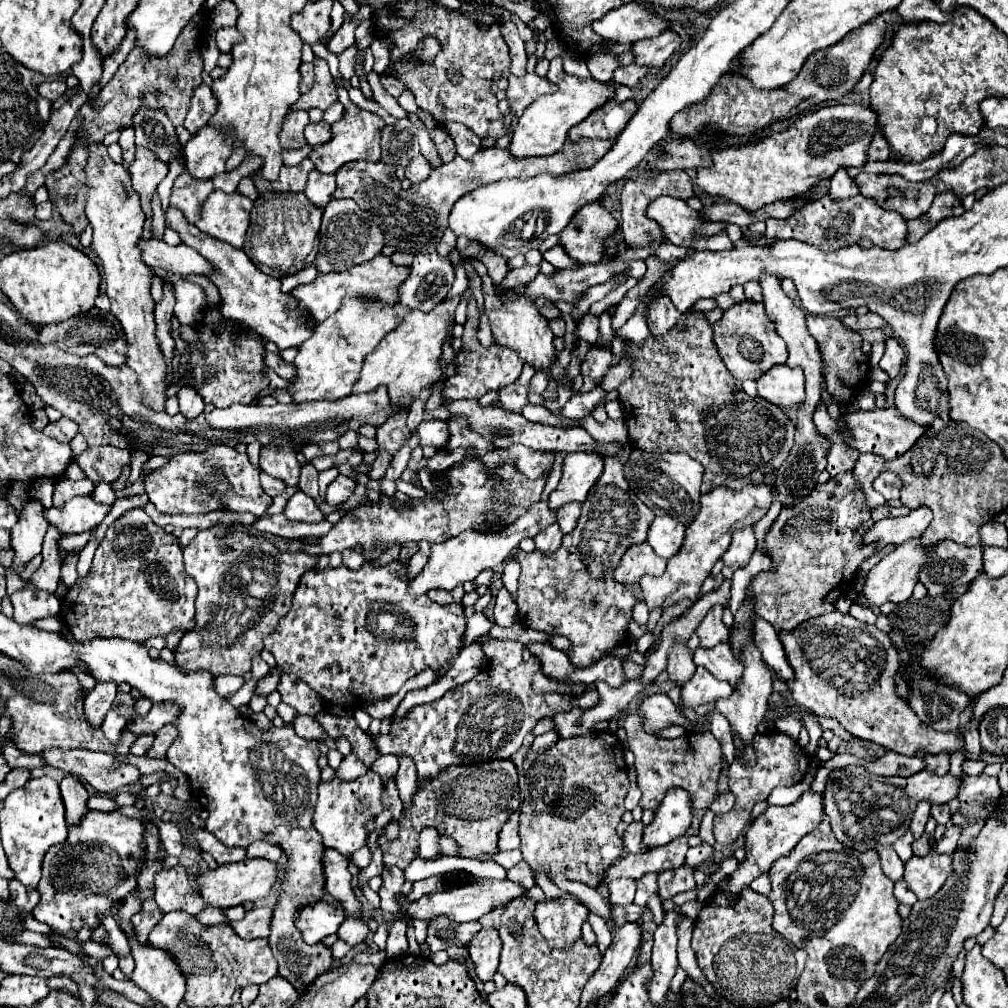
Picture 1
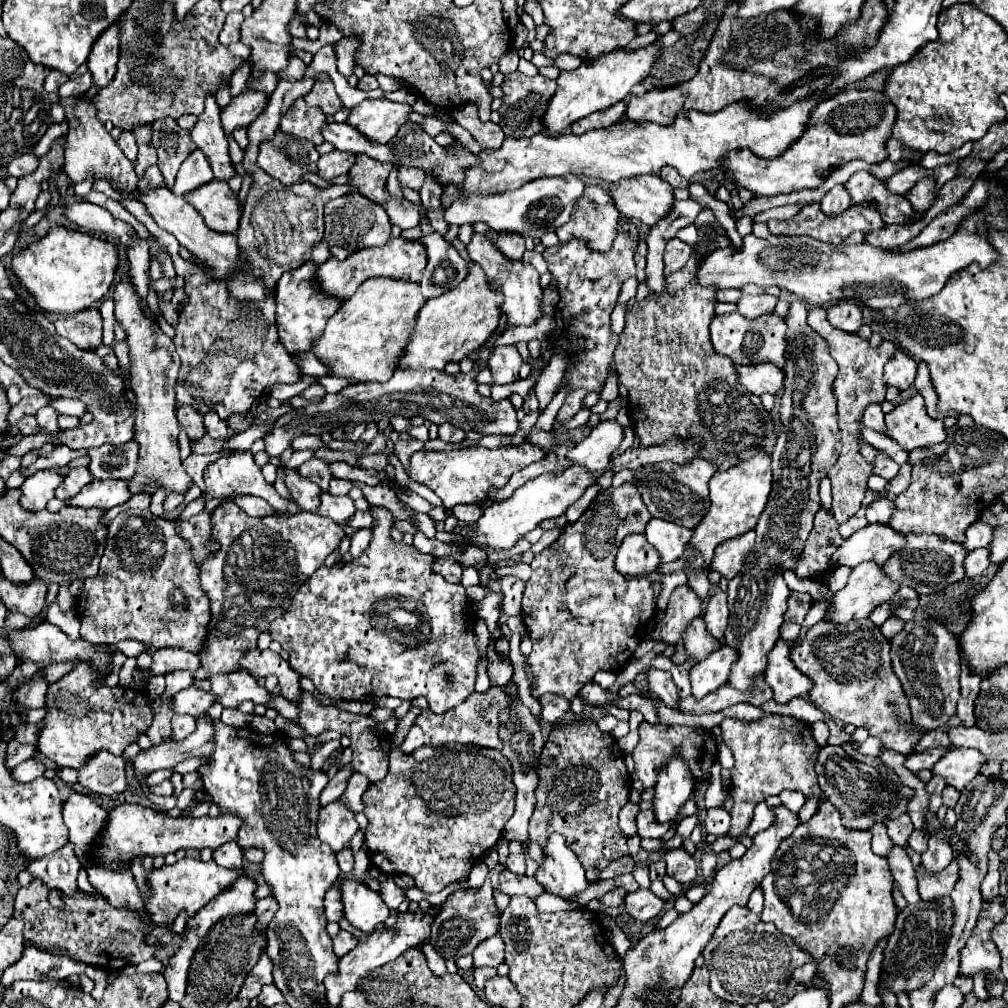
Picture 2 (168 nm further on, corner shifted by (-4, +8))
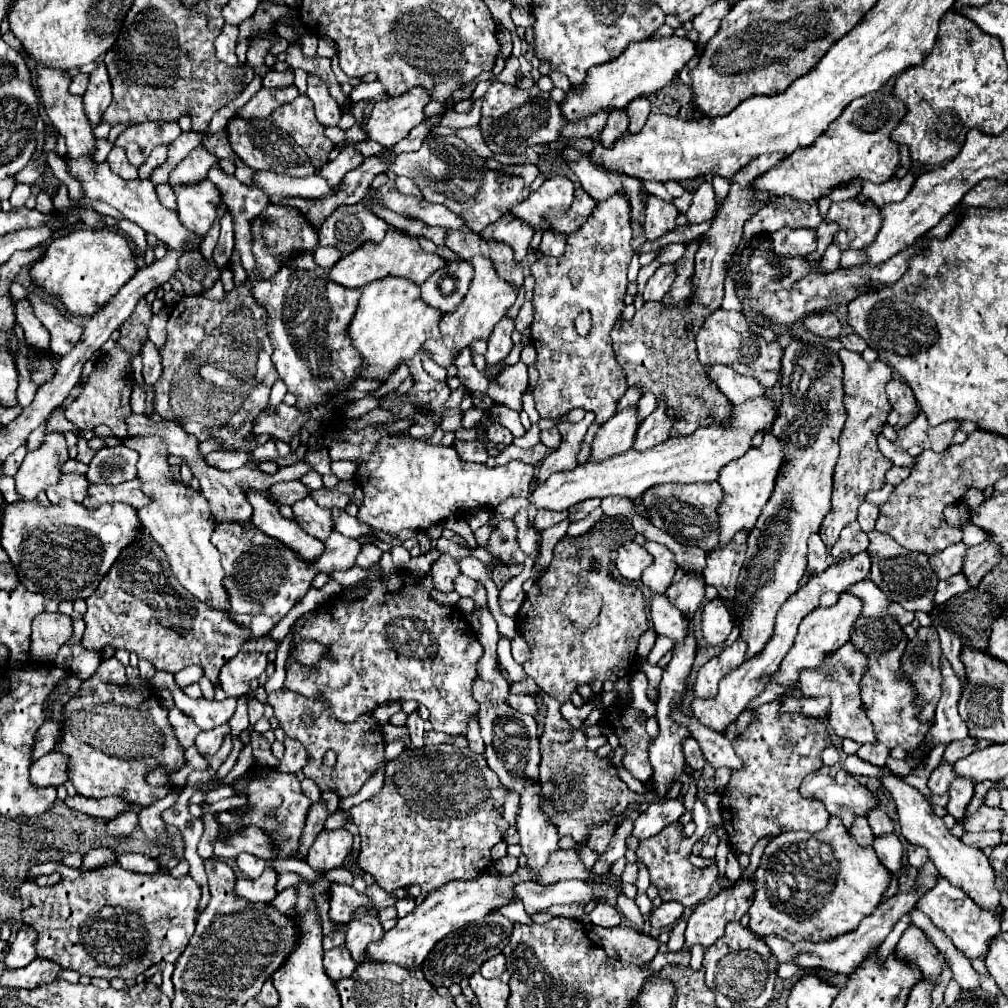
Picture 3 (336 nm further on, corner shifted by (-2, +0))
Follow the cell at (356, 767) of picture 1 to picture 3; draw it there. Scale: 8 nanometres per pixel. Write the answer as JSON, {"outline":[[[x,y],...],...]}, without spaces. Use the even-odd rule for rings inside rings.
{"outline":[[[315,802],[311,806],[311,812],[307,814],[307,822],[305,822],[305,828],[303,828],[303,836],[299,840],[299,860],[307,858],[307,852],[313,846],[315,836],[323,830],[327,816],[329,814],[327,814],[327,808],[325,808],[325,802]]]}

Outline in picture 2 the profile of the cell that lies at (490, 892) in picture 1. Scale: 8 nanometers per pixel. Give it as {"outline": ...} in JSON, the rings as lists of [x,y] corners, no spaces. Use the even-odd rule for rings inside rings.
{"outline":[[[503,870],[499,874],[499,890],[507,896],[513,896],[513,894],[527,894],[531,898],[537,898],[541,892],[543,892],[543,886],[537,884],[535,878],[529,878],[529,876],[517,876],[509,870]]]}

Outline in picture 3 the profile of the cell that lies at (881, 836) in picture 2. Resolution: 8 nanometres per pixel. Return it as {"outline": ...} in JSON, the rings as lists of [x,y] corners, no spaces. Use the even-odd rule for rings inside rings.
{"outline":[[[859,816],[859,820],[855,820],[855,824],[849,828],[849,836],[853,836],[853,840],[861,846],[871,846],[875,838],[865,816]]]}

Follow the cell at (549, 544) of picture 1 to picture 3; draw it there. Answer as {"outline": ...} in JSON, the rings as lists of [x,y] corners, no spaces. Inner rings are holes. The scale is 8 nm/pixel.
{"outline":[[[541,510],[535,516],[535,526],[537,526],[539,530],[545,530],[545,528],[549,528],[549,526],[555,526],[557,522],[561,522],[561,520],[565,520],[567,517],[567,510],[564,510],[562,512]]]}

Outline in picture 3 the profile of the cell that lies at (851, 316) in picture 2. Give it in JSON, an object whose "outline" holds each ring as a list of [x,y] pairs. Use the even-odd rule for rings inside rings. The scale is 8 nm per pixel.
{"outline":[[[833,312],[805,316],[799,324],[805,330],[809,330],[813,334],[819,334],[823,338],[839,338],[839,332],[841,332],[841,324],[839,324],[839,320],[837,320],[837,316]]]}

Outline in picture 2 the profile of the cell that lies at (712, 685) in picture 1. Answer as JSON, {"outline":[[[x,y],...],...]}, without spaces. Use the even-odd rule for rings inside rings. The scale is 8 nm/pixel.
{"outline":[[[725,644],[717,652],[713,652],[707,660],[697,662],[689,670],[691,688],[693,688],[691,694],[695,698],[703,698],[705,694],[709,694],[709,692],[721,688],[723,684],[727,684],[729,668],[731,668],[733,660],[737,660],[737,652]]]}

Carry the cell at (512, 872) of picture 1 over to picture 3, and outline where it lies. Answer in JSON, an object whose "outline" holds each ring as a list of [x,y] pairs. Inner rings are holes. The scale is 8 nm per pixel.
{"outline":[[[503,856],[503,858],[499,858],[499,860],[495,862],[495,868],[497,868],[497,872],[501,872],[501,874],[511,874],[511,872],[515,872],[517,866],[519,866],[519,862],[517,862],[517,858],[513,858],[513,856]]]}

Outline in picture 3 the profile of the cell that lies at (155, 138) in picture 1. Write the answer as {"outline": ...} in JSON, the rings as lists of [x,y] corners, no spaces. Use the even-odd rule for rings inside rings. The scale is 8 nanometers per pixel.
{"outline":[[[161,184],[161,186],[157,188],[157,196],[159,196],[159,200],[165,204],[165,208],[175,210],[175,194],[171,192],[171,186],[169,186],[169,184]]]}

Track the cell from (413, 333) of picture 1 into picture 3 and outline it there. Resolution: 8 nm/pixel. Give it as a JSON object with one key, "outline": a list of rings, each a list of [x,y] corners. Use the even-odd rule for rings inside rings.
{"outline":[[[475,256],[475,258],[471,258],[471,266],[475,268],[475,276],[471,280],[471,286],[469,286],[469,292],[467,292],[463,304],[459,306],[459,310],[455,310],[451,314],[443,314],[443,318],[439,322],[441,338],[439,340],[427,340],[421,348],[425,354],[431,354],[431,358],[443,368],[449,368],[453,364],[455,356],[459,354],[459,350],[469,346],[473,340],[479,340],[479,338],[487,340],[491,336],[491,330],[495,328],[495,324],[505,316],[505,312],[517,300],[519,288],[509,284],[509,282],[503,282],[497,276],[493,262],[489,258]]]}

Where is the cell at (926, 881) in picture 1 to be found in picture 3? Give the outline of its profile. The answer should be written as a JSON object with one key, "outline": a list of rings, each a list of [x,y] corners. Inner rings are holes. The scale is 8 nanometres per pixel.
{"outline":[[[939,878],[937,884],[919,900],[917,908],[925,912],[933,924],[947,934],[947,938],[953,942],[953,946],[963,952],[967,958],[979,958],[987,952],[987,942],[997,936],[999,930],[999,912],[987,912],[975,906],[975,902],[961,890],[951,886],[945,878]]]}

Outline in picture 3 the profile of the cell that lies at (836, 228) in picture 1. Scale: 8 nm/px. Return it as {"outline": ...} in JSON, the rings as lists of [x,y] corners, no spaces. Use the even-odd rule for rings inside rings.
{"outline":[[[781,228],[779,232],[771,234],[773,252],[777,256],[807,256],[815,250],[815,230],[811,228]]]}

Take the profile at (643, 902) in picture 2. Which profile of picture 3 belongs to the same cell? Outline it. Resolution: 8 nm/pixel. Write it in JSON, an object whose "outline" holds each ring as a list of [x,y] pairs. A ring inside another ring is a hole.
{"outline":[[[663,902],[659,908],[653,908],[651,926],[653,928],[669,928],[685,914],[683,904],[679,902]]]}

